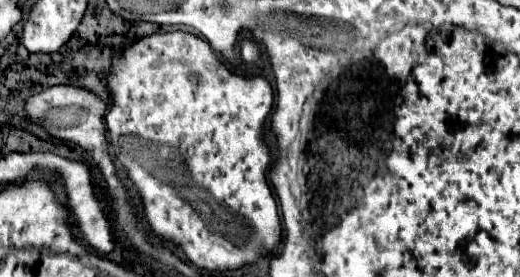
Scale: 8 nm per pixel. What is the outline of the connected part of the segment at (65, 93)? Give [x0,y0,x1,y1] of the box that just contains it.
[25,86,113,178]

